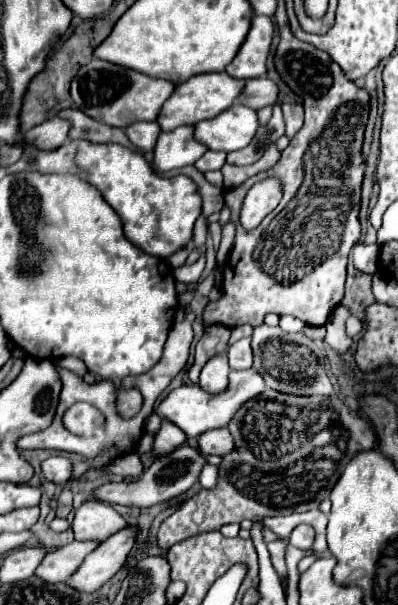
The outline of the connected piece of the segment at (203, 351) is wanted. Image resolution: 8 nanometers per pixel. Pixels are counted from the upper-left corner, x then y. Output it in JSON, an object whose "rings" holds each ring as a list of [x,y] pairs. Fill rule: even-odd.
{"rings":[[[214,324],[214,326],[206,328],[204,336],[196,344],[194,363],[188,371],[188,377],[193,384],[199,383],[199,374],[204,366],[204,362],[212,354],[216,354],[216,350],[226,350],[228,338],[230,338],[230,328],[228,326]]]}

